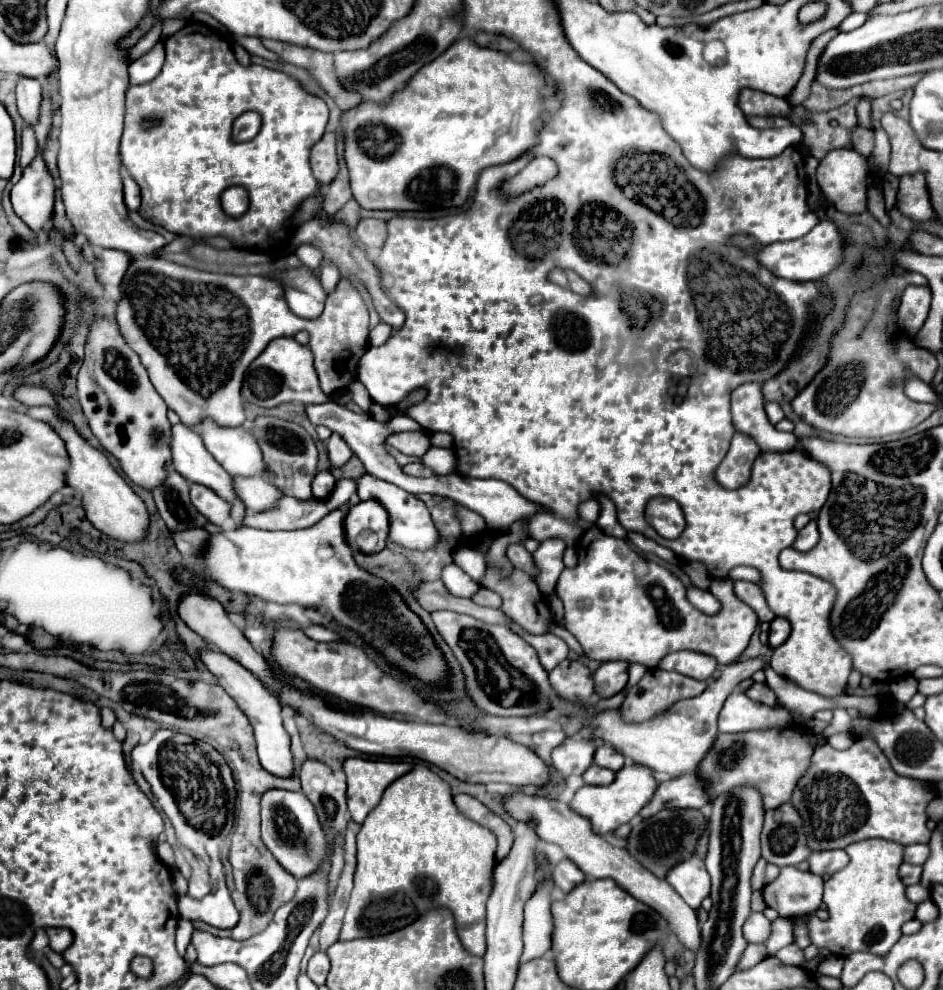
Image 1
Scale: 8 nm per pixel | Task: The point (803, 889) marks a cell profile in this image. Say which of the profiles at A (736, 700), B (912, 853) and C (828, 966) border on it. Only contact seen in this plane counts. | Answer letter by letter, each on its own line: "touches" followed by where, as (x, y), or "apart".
A: apart
B: apart
C: apart

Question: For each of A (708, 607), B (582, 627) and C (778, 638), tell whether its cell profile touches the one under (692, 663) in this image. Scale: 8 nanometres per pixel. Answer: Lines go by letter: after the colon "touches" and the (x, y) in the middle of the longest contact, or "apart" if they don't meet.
A: apart
B: touches (692, 651)
C: apart

